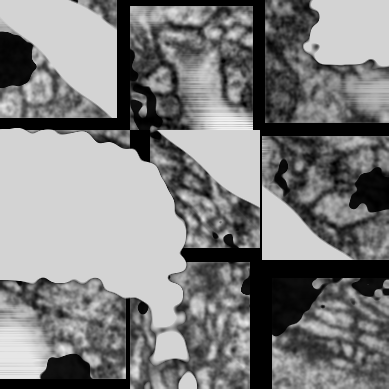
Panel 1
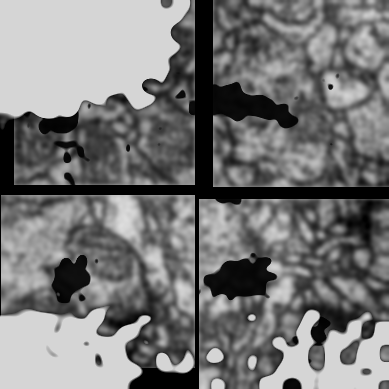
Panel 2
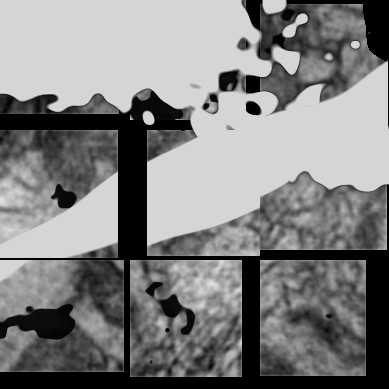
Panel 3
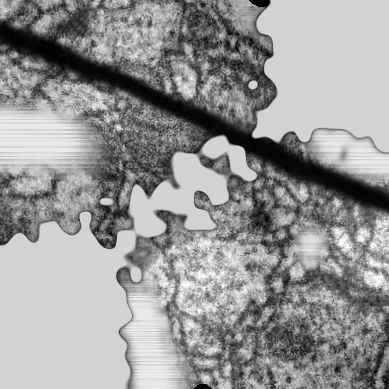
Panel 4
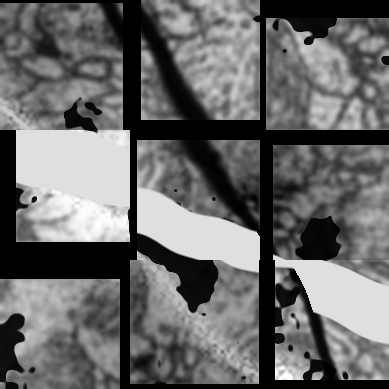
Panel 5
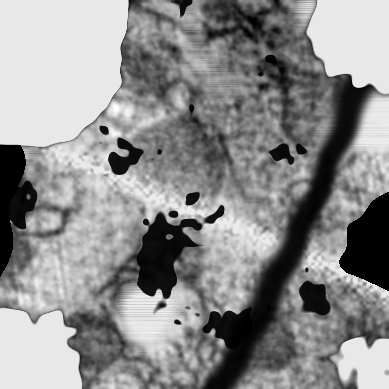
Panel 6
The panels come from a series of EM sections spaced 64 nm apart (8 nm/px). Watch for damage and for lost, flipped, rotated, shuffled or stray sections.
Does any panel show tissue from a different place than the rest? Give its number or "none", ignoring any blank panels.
none

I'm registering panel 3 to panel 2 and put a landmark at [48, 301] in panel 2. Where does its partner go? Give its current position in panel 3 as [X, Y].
[62, 347]

